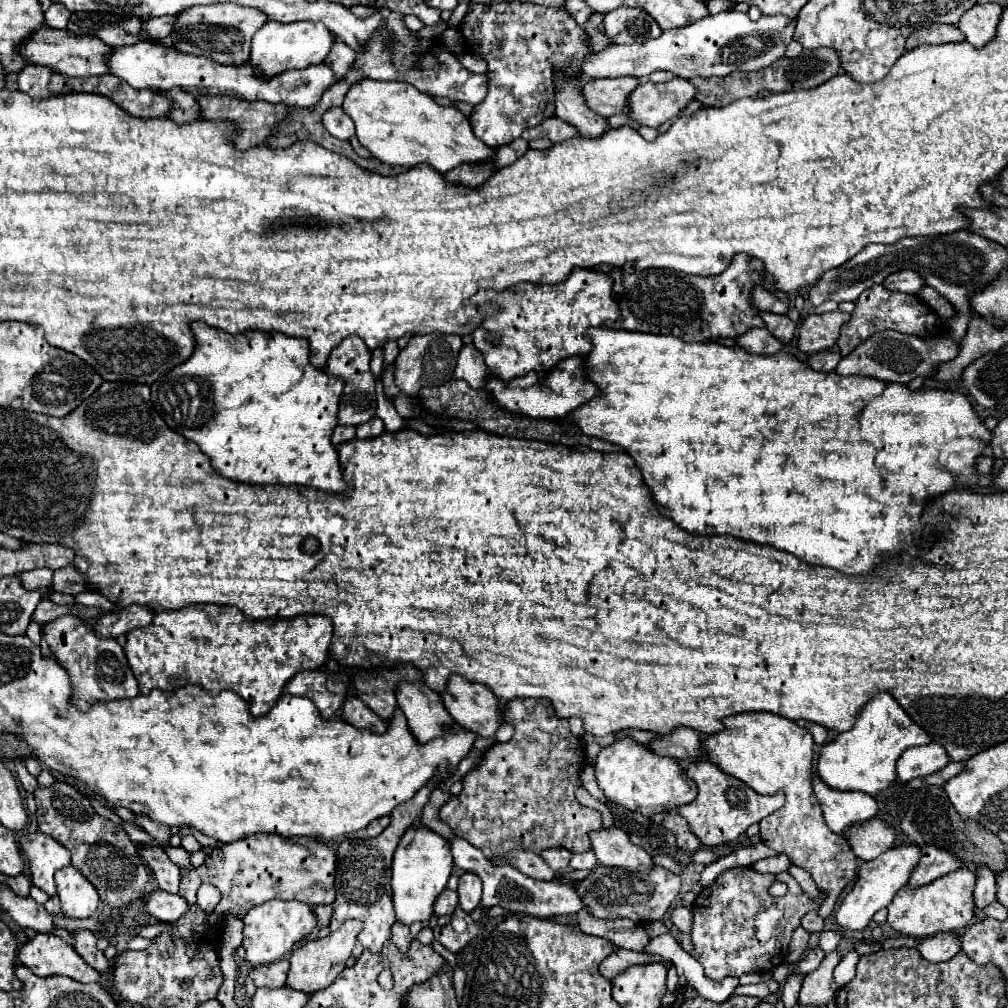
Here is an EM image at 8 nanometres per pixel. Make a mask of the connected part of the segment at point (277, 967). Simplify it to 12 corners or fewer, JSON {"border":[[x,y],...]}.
{"border":[[289,961],[253,967],[245,979],[247,995],[259,987],[283,987]]}

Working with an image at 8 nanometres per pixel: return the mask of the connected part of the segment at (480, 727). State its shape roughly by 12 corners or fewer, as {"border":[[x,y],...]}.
{"border":[[455,675],[441,697],[471,733],[493,737],[503,705],[485,685]]}

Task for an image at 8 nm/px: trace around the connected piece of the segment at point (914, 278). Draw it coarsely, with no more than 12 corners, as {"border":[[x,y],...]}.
{"border":[[895,271],[883,283],[889,291],[917,295],[925,279],[915,271]]}

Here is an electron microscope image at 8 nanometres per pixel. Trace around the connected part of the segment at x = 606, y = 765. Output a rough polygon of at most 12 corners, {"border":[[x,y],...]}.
{"border":[[631,737],[601,749],[599,787],[645,817],[697,795],[677,759]]}

